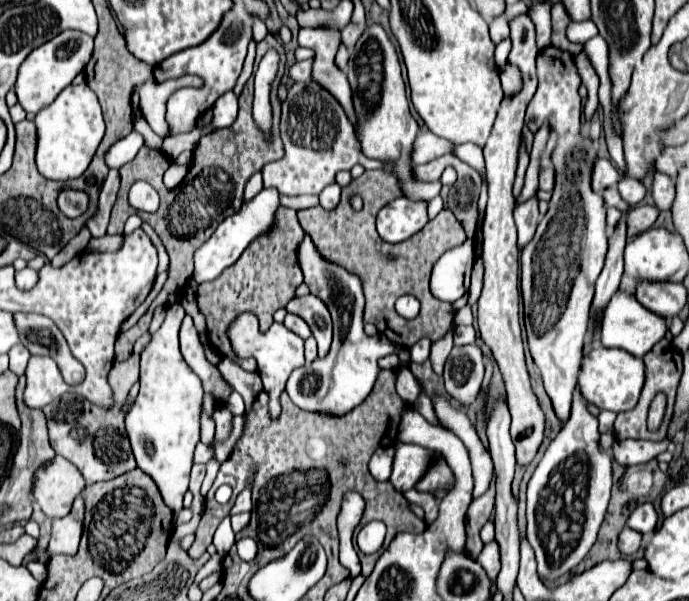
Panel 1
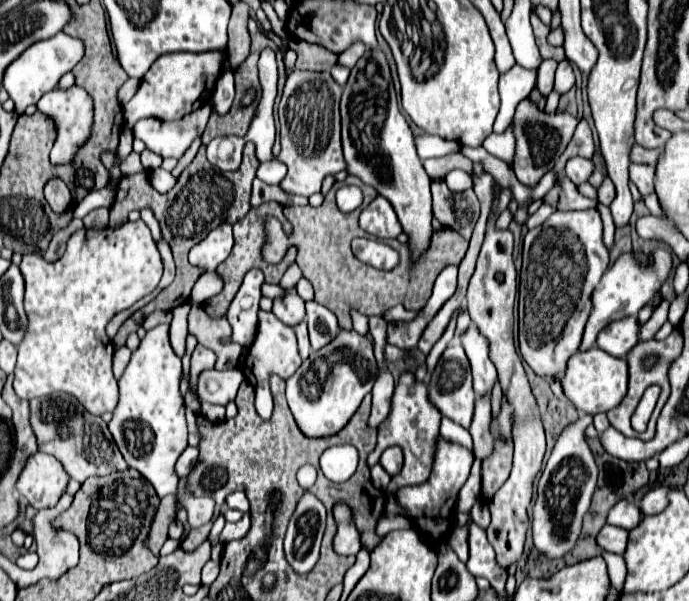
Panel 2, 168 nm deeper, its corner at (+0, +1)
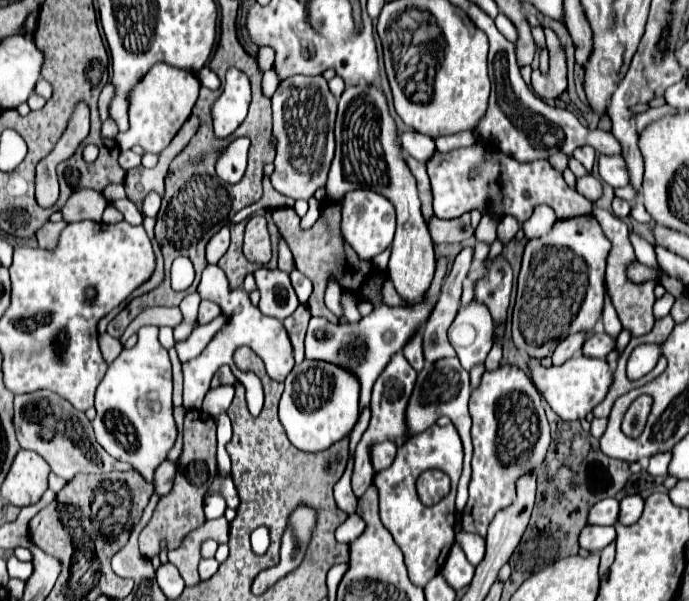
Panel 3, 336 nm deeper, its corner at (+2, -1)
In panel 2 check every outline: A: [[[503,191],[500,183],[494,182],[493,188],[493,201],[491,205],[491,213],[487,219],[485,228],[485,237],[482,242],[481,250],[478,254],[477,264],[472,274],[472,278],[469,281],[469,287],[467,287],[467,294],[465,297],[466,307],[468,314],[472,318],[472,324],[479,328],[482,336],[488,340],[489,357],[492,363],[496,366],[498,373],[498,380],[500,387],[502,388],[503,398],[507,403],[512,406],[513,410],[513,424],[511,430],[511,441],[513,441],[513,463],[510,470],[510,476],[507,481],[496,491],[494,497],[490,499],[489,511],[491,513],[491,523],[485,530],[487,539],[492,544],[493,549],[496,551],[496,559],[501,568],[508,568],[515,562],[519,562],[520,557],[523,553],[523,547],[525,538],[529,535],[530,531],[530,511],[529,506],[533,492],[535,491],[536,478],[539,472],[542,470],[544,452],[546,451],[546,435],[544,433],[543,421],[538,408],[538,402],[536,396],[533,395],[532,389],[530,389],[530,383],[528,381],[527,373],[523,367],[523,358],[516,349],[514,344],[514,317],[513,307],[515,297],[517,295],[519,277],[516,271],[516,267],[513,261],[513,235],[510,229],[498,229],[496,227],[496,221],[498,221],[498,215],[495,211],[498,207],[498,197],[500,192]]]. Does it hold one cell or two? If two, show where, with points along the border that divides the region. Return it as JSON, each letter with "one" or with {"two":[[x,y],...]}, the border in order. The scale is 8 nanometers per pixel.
{"A":"one"}

